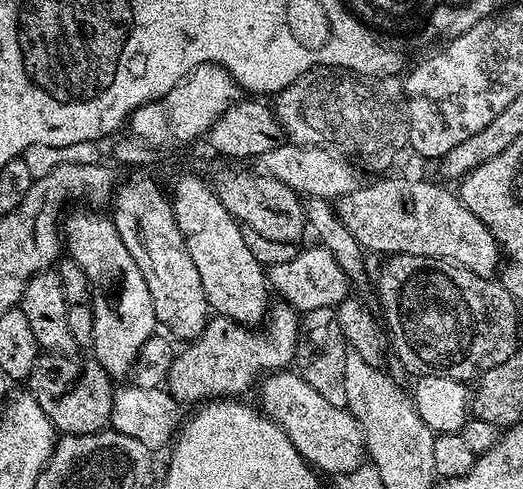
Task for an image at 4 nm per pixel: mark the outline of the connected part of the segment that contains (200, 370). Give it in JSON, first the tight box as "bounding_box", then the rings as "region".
{"bounding_box":[167,302,301,405],"region":[[[277,302],[270,307],[264,321],[263,327],[258,330],[253,326],[237,324],[226,316],[214,315],[206,322],[205,330],[197,336],[197,339],[186,343],[185,348],[174,355],[167,381],[167,391],[178,405],[193,404],[200,405],[202,402],[219,400],[222,398],[237,398],[249,387],[256,385],[259,378],[270,372],[280,372],[288,369],[293,360],[293,355],[297,352],[297,340],[301,336],[301,325],[299,323],[299,313],[296,308],[289,307],[284,302]]]}

